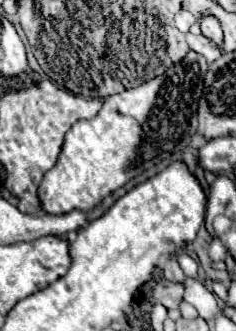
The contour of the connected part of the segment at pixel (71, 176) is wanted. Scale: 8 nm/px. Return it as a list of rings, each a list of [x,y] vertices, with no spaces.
[[[189,51],[183,61],[135,89],[111,95],[93,119],[77,121],[65,135],[57,163],[39,185],[41,209],[53,215],[73,209],[91,211],[103,197],[143,171],[185,149],[197,133],[197,103],[203,93],[207,59]]]

